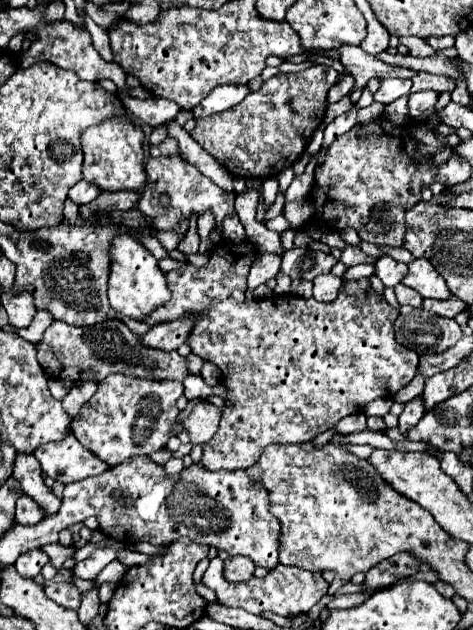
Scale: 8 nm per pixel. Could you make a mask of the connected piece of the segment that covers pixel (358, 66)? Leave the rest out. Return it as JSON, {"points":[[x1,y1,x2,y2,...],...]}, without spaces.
{"points":[[341,46,341,64,347,68,347,72,357,78,351,91,363,90,365,84,371,78,413,78,417,72,409,70,409,68,401,68,401,66,391,66,381,62,379,58,363,52,359,46]]}

